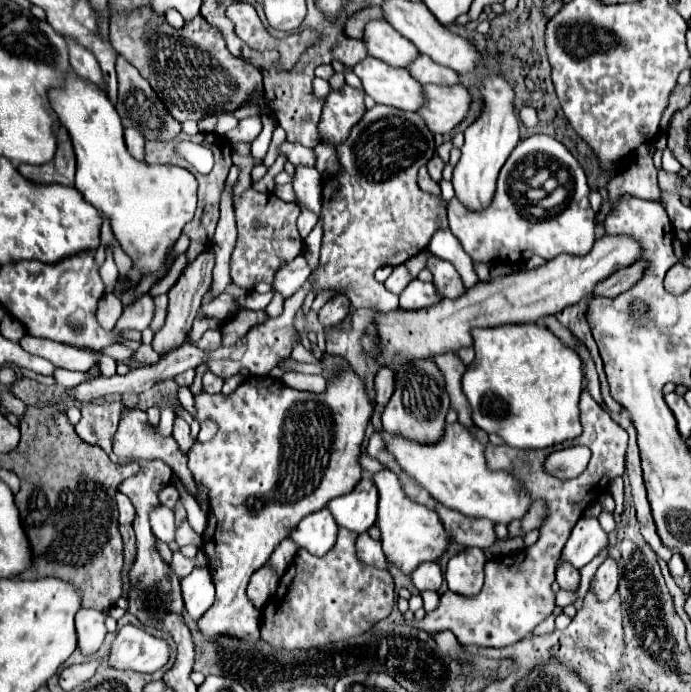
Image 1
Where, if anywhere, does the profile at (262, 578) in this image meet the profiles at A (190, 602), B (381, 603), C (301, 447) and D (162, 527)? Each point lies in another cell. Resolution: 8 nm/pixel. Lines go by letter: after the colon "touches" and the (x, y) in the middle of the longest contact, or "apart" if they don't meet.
A: apart
B: touches (272, 595)
C: touches (247, 586)
D: apart

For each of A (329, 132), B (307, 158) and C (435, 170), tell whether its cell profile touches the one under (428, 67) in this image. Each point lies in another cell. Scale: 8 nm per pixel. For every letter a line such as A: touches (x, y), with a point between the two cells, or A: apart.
A: apart
B: apart
C: apart

